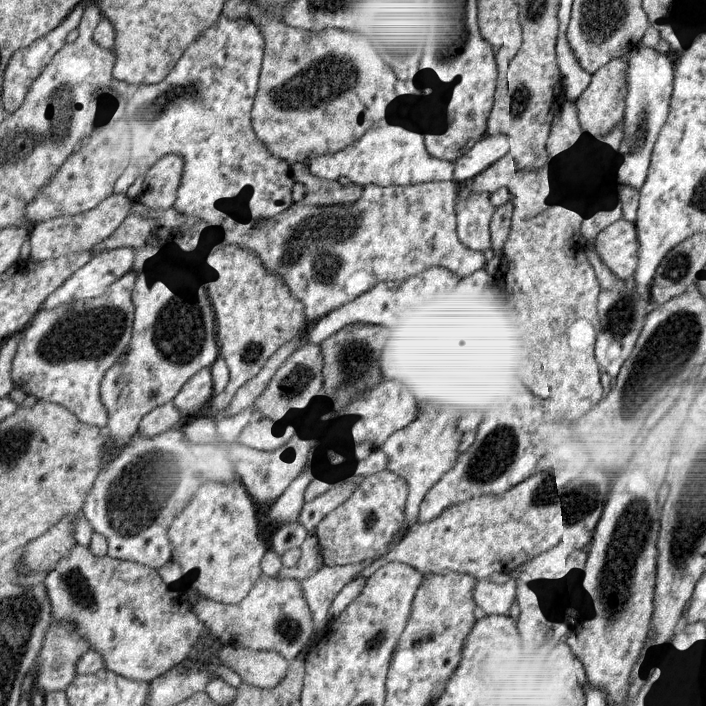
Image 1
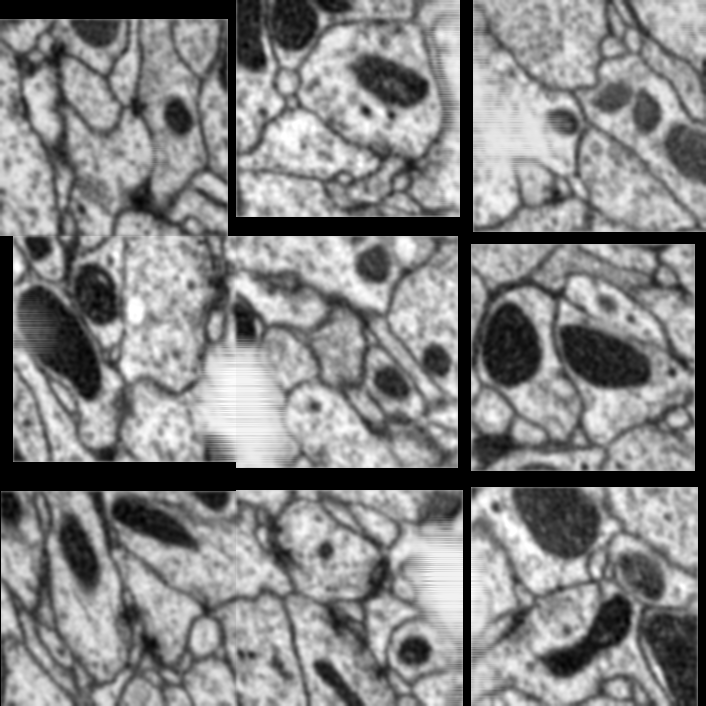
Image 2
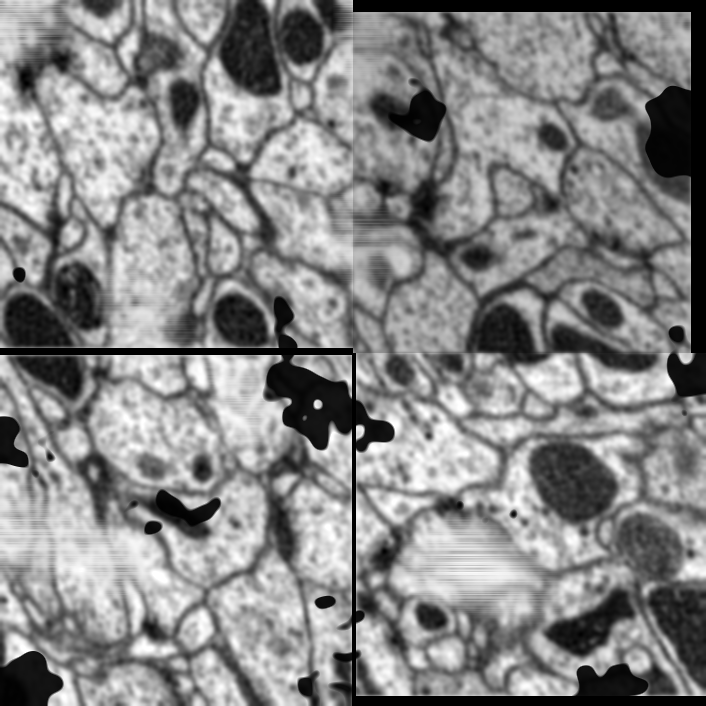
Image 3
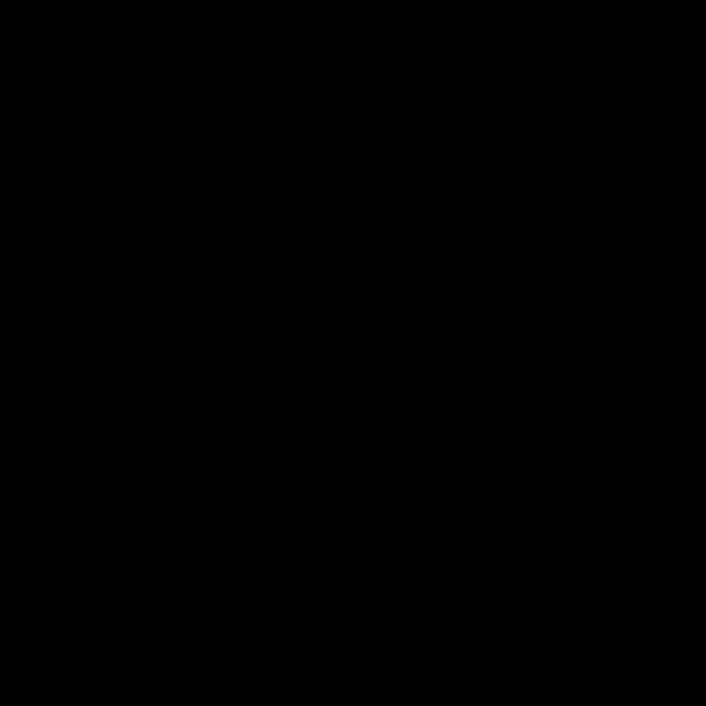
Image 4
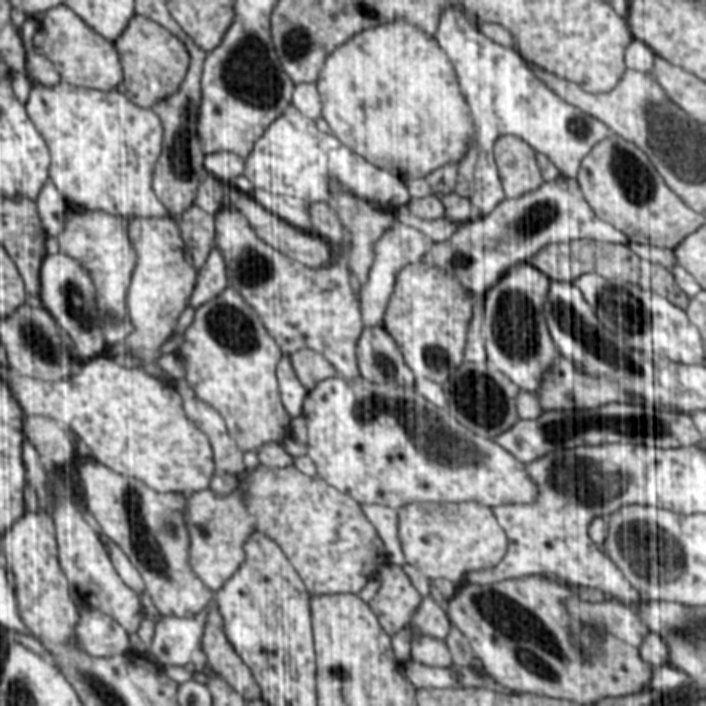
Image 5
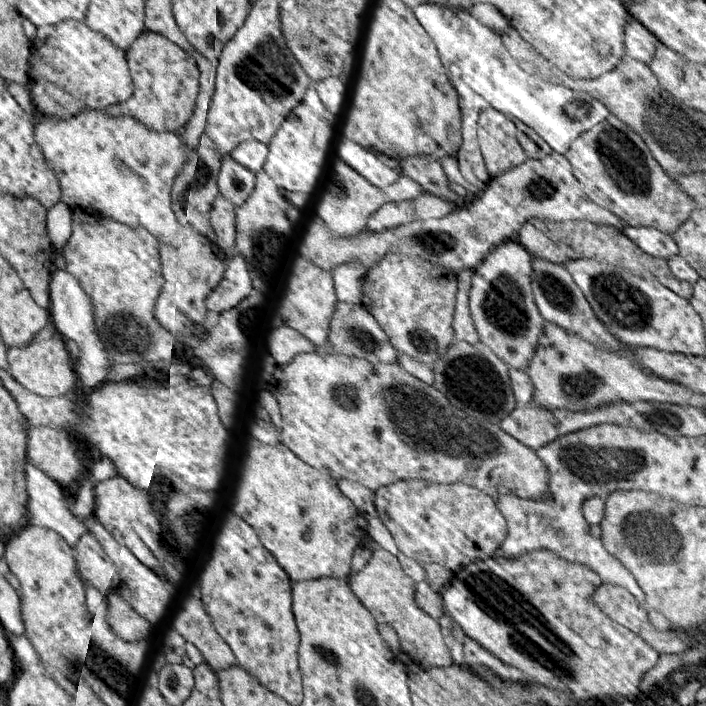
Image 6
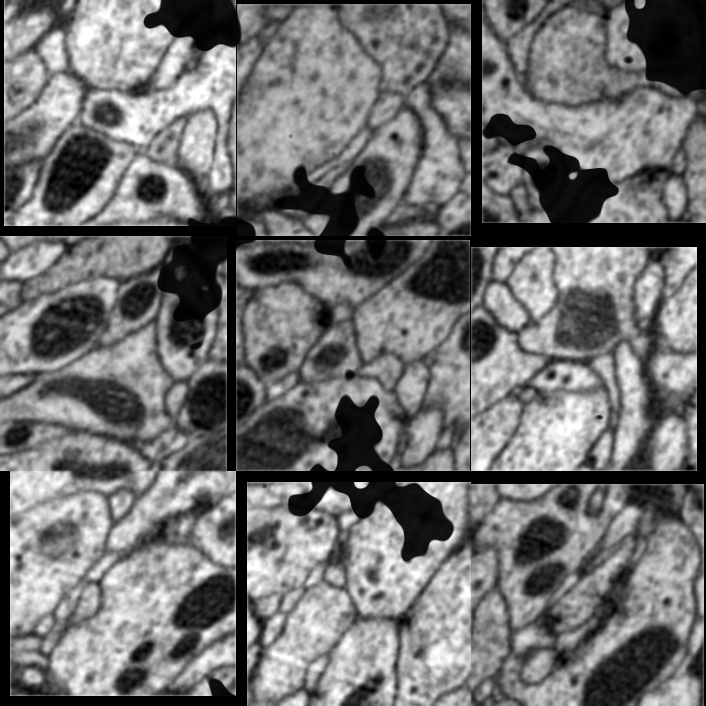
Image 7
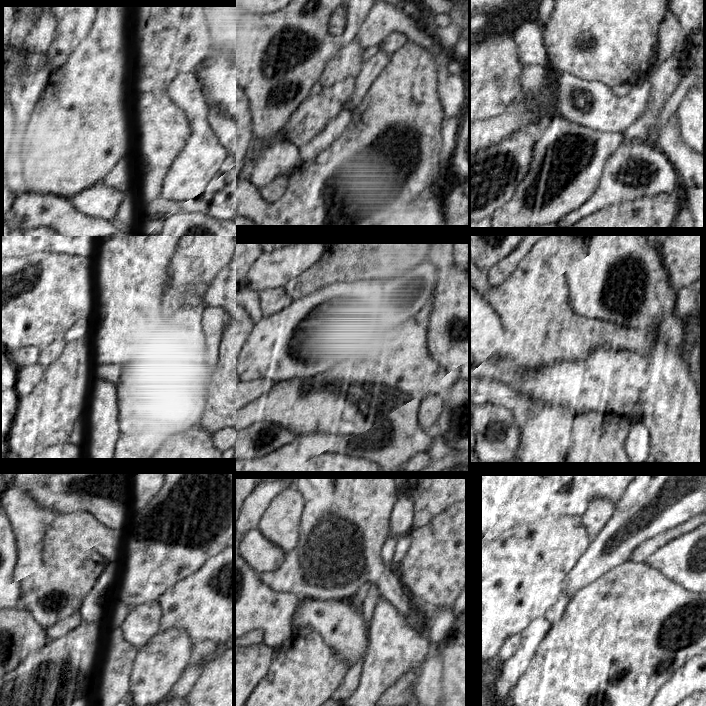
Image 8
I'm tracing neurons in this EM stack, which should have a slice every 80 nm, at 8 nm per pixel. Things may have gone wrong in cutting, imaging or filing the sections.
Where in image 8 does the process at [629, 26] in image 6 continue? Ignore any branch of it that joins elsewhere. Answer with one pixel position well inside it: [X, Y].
[530, 38]

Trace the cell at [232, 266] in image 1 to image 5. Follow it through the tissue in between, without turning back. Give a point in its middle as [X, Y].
[427, 314]

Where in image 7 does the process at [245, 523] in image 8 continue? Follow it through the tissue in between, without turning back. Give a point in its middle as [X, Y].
[614, 140]

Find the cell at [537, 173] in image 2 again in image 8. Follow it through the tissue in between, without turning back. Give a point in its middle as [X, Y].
[694, 116]

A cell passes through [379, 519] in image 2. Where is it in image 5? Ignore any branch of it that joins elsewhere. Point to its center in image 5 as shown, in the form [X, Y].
[384, 520]

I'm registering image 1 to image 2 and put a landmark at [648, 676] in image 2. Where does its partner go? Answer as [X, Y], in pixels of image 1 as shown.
[48, 648]

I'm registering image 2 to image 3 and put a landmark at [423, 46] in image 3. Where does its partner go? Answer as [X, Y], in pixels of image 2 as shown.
[427, 15]

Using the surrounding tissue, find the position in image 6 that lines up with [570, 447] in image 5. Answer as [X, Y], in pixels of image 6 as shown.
[568, 433]

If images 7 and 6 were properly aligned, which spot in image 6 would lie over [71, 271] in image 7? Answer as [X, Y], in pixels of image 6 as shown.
[618, 254]

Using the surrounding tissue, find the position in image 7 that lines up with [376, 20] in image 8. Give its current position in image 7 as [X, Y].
[633, 506]

